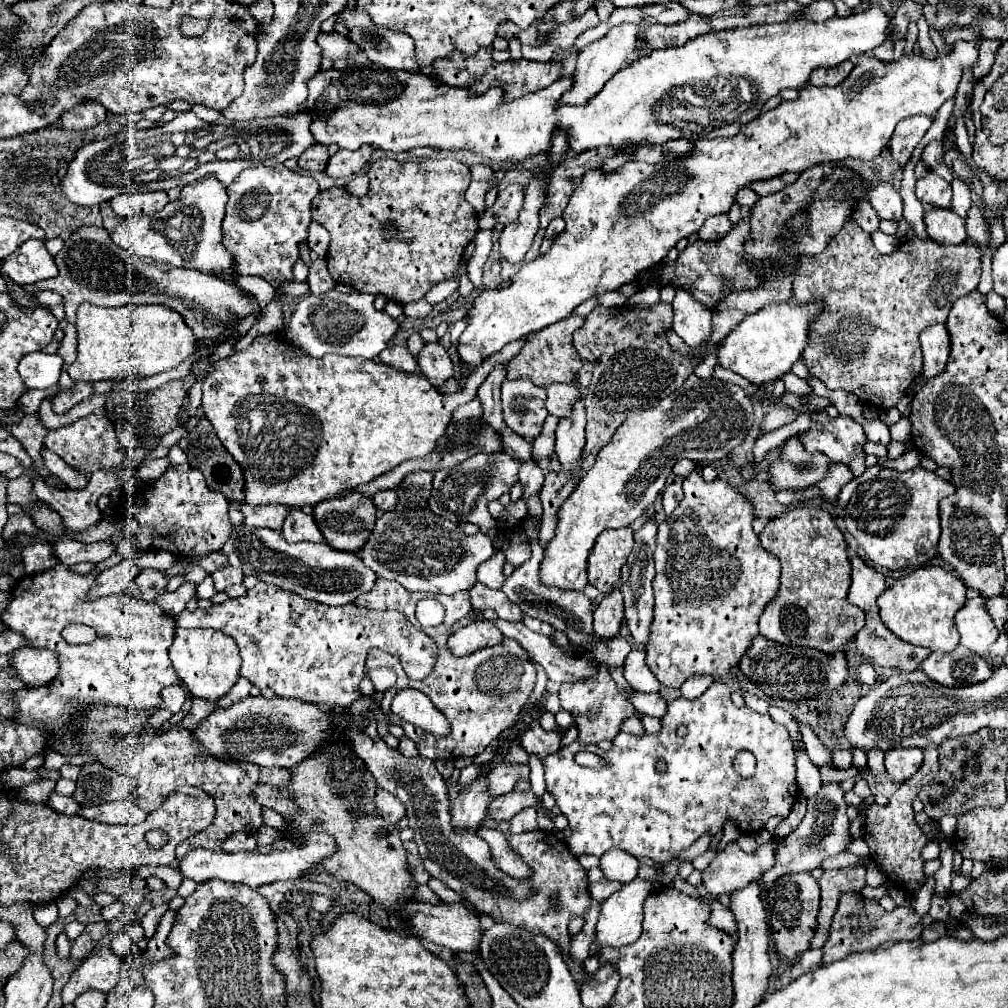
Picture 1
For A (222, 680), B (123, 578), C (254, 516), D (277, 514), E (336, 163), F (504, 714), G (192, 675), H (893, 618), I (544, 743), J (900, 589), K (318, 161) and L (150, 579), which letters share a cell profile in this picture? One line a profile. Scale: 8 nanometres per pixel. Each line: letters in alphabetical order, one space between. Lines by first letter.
A G
B
C D
E
F
H J
I
K
L

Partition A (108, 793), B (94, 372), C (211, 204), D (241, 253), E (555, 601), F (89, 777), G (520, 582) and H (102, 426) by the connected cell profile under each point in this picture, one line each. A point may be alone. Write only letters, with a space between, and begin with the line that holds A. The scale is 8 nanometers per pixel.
A F
B
C
D
E G
H

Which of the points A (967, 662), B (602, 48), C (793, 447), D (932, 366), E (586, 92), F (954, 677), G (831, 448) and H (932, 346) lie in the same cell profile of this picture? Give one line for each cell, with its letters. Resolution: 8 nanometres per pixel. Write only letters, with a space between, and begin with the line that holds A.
A F
B E
C
D H
G

